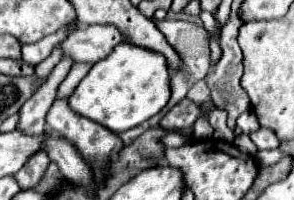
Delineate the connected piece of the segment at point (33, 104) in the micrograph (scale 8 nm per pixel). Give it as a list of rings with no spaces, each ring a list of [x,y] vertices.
[[[63,57],[55,69],[51,71],[51,75],[47,77],[47,81],[33,93],[33,97],[19,109],[19,123],[17,129],[21,133],[27,135],[41,135],[45,133],[47,125],[45,125],[45,115],[49,111],[49,107],[55,101],[55,91],[59,87],[59,83],[65,79],[69,67],[73,65],[71,59]]]

